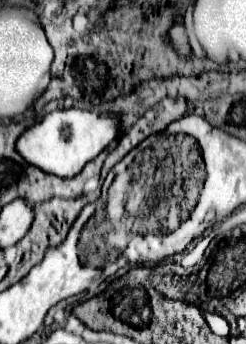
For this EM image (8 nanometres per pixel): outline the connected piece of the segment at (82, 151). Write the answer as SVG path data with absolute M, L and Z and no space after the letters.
M86 109L52 111L18 137L16 151L26 163L30 161L30 165L40 171L68 179L78 175L84 165L96 159L108 145L116 143L120 137L120 127L122 117L116 113L92 113Z

